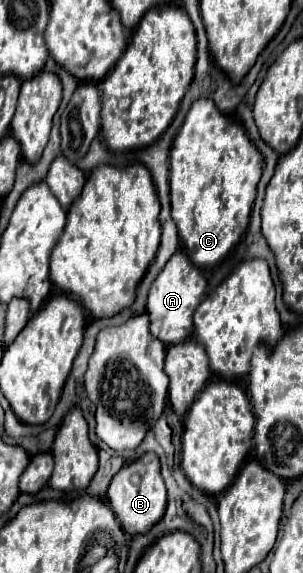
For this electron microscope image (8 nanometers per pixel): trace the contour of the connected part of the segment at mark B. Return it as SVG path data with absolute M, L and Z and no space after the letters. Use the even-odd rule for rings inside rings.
M145 453L141 459L125 465L111 479L111 485L109 485L109 491L107 491L107 501L109 501L109 507L111 507L113 515L121 523L123 531L127 531L129 535L147 533L155 523L159 523L159 519L165 513L165 505L167 505L167 489L165 489L163 477L159 473L157 455ZM133 479L137 479L137 481L133 481Z

